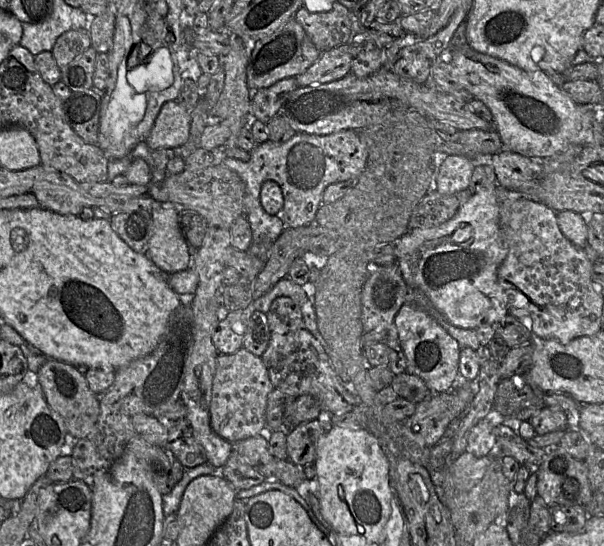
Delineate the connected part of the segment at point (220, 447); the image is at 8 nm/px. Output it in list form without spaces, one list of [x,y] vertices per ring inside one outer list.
[[[208,226],[201,246],[194,256],[193,269],[198,275],[198,285],[195,293],[188,299],[193,311],[193,336],[194,343],[187,366],[184,386],[180,399],[186,407],[185,419],[192,428],[195,439],[203,446],[207,463],[222,468],[233,450],[233,444],[218,436],[210,426],[210,402],[212,396],[212,385],[216,371],[216,358],[218,351],[213,344],[213,333],[218,322],[230,311],[222,304],[221,287],[224,254],[231,246],[230,230],[223,227]]]

